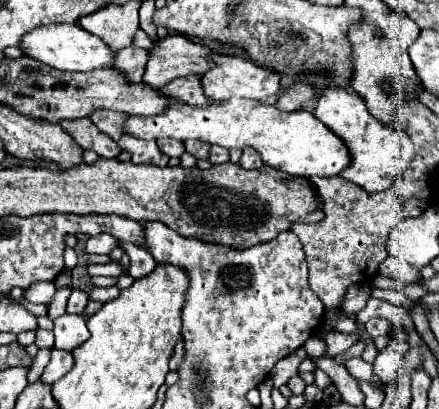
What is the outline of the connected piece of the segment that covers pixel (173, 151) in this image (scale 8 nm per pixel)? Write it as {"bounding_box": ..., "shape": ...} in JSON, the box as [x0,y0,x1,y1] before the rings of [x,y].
{"bounding_box":[159,139,185,157],"shape":[[[165,139],[165,141],[159,141],[159,149],[169,155],[169,157],[181,157],[185,153],[185,147],[181,141],[175,141],[175,139]]]}

